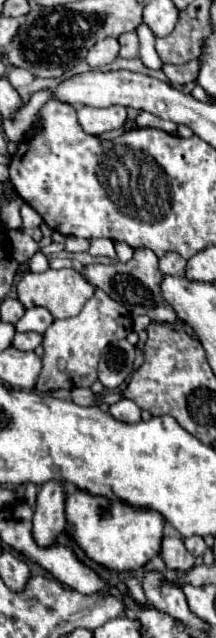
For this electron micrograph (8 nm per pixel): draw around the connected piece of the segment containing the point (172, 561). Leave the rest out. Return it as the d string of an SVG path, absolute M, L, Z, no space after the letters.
M165 537L163 539L161 557L163 557L167 569L181 571L181 573L189 571L195 565L195 557L191 553L187 553L183 541L177 539L177 537Z

